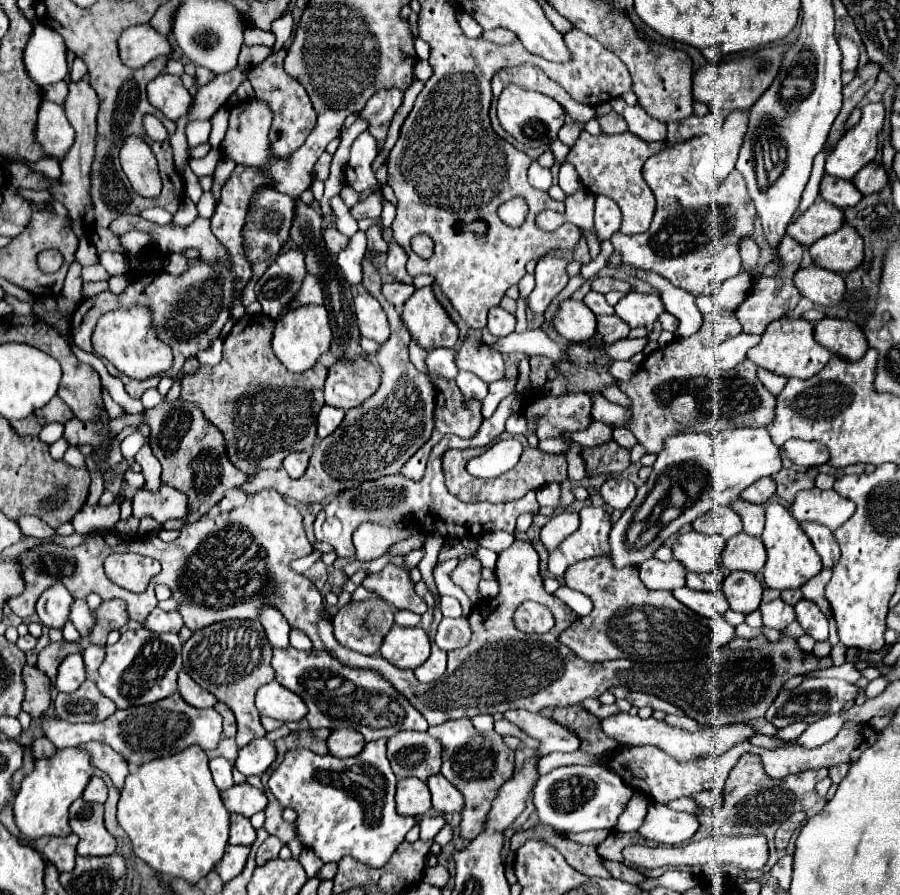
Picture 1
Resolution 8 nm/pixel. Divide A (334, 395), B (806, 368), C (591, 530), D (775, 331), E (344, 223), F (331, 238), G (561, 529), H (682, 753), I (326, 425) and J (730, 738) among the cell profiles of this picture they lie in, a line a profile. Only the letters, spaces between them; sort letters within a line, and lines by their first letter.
A
B D
C
E
F
G
H J
I

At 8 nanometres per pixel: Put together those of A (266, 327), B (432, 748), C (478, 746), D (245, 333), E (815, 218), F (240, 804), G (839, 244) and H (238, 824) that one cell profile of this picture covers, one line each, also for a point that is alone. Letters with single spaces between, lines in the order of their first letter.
A D
B
C
E
F
G
H

